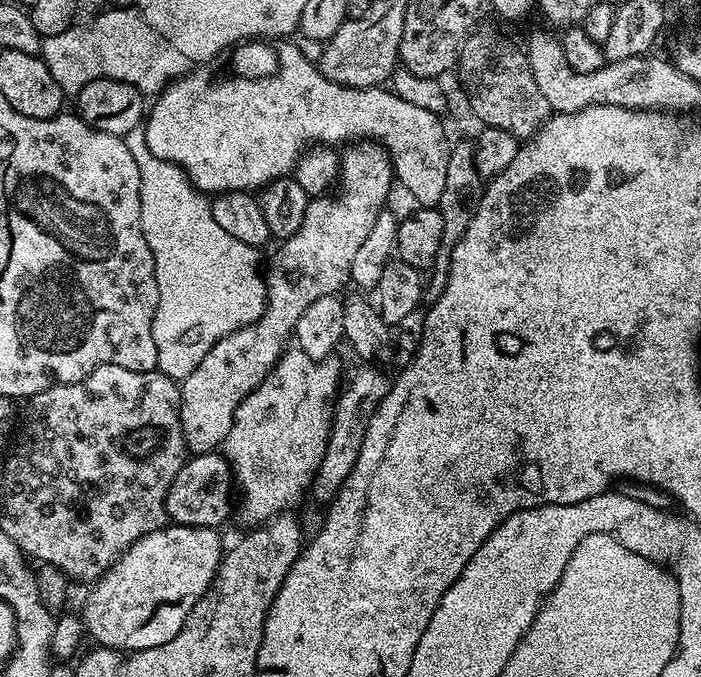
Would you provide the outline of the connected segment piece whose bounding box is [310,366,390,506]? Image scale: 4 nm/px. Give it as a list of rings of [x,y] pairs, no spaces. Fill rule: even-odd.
[[[374,366],[360,367],[364,368],[357,370],[348,385],[347,383],[343,385],[342,391],[334,402],[332,426],[328,429],[328,439],[324,451],[320,453],[320,462],[310,485],[311,495],[316,495],[316,500],[321,506],[331,504],[343,488],[346,478],[350,478],[350,470],[354,470],[354,462],[358,462],[360,447],[366,438],[370,418],[382,402],[382,398],[386,398],[390,387],[389,377],[384,377],[376,368],[370,368]]]

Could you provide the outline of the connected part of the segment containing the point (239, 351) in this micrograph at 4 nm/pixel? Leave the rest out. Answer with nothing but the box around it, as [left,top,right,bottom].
[179,142,394,453]

